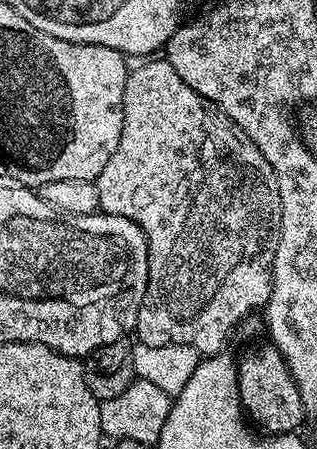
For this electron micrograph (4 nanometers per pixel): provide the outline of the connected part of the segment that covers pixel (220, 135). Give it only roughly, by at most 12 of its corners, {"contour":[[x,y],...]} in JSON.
{"contour":[[165,58],[129,72],[98,211],[146,234],[137,342],[265,308],[280,189]]}

